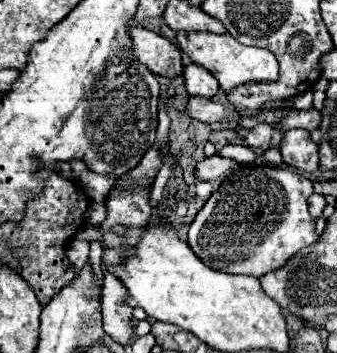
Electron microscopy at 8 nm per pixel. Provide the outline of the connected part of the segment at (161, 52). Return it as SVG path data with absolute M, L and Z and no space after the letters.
M130 26L128 34L136 60L152 74L174 78L182 72L182 52L170 40L142 26Z

